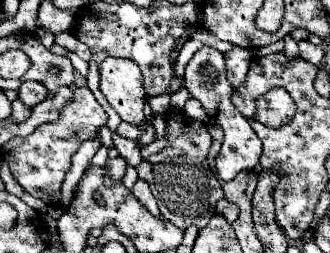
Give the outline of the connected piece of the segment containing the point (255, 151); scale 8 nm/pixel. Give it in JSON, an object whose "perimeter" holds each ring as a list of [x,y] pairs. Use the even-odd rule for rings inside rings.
{"perimeter":[[[201,47],[185,67],[185,87],[189,89],[191,97],[201,101],[207,115],[211,119],[215,119],[225,131],[225,141],[215,159],[217,175],[223,181],[231,181],[243,169],[255,169],[255,165],[259,163],[259,157],[261,157],[261,141],[255,137],[249,121],[245,121],[245,117],[241,117],[241,113],[237,113],[237,109],[231,103],[233,87],[229,85],[229,81],[225,77],[223,53],[219,53],[213,47]]]}

